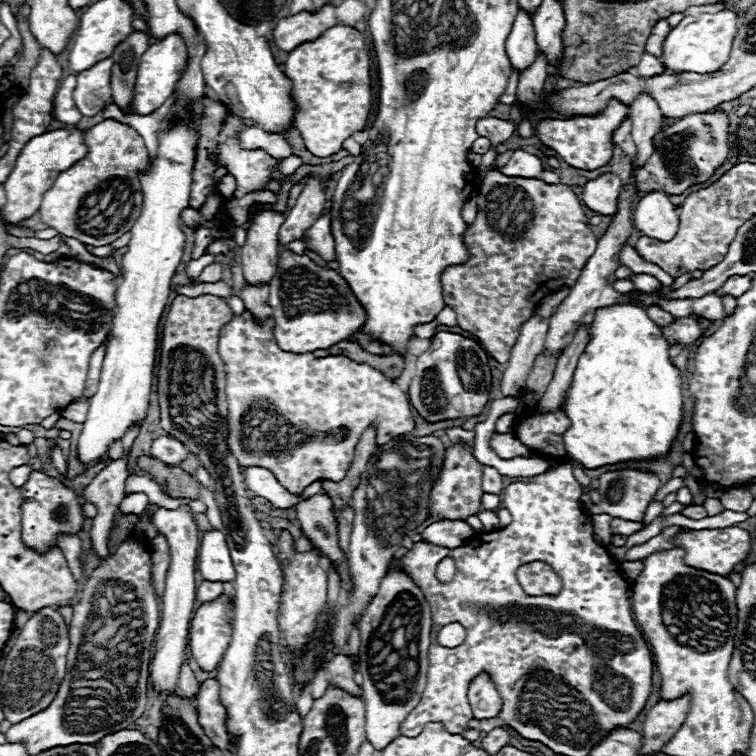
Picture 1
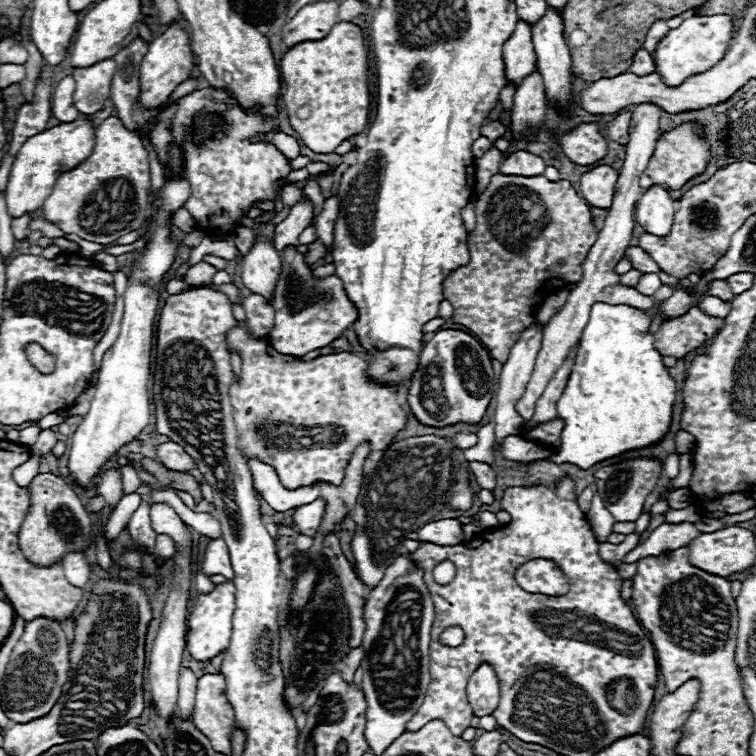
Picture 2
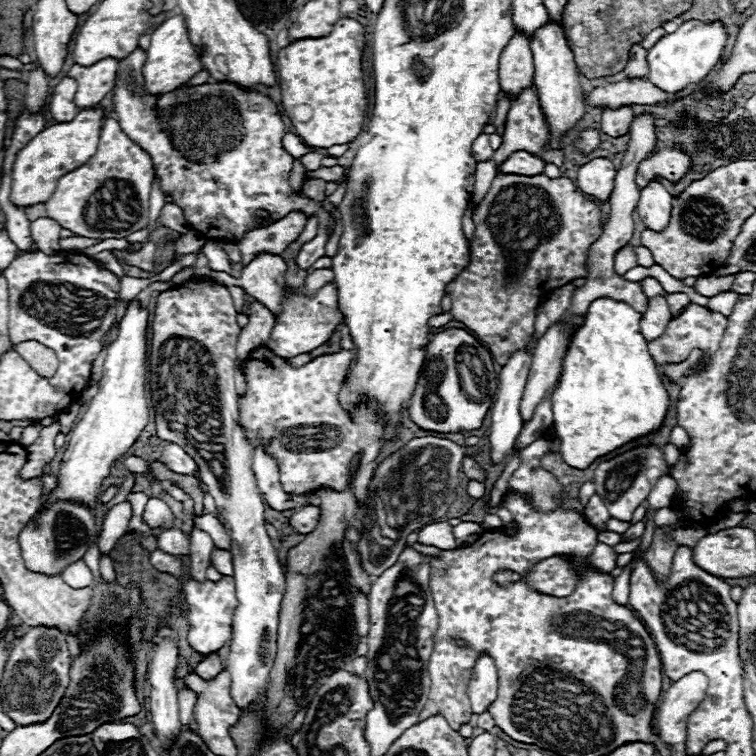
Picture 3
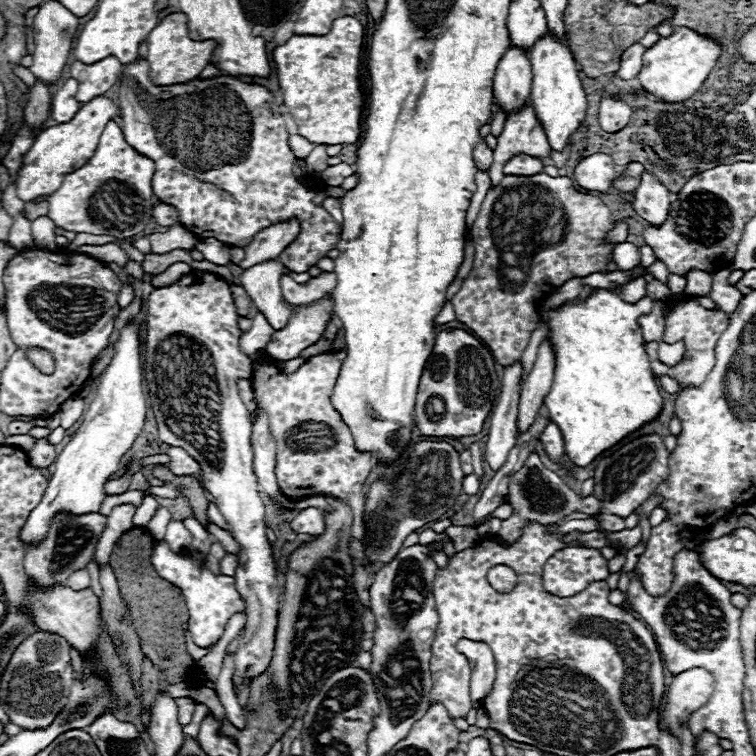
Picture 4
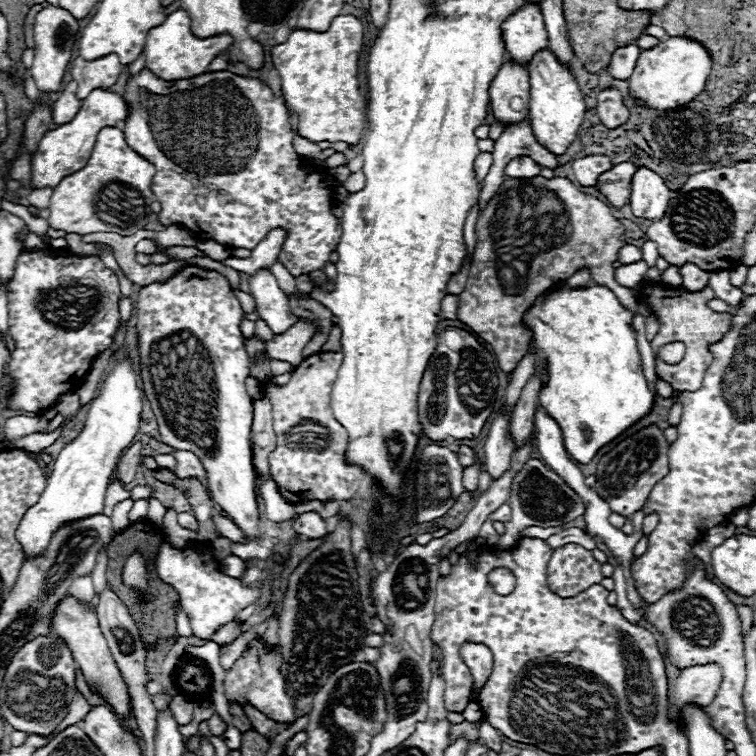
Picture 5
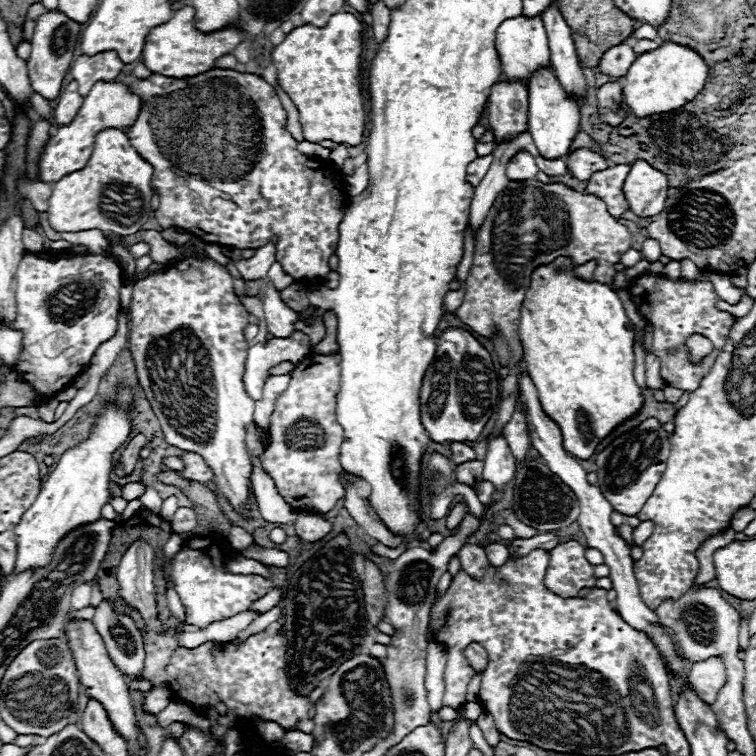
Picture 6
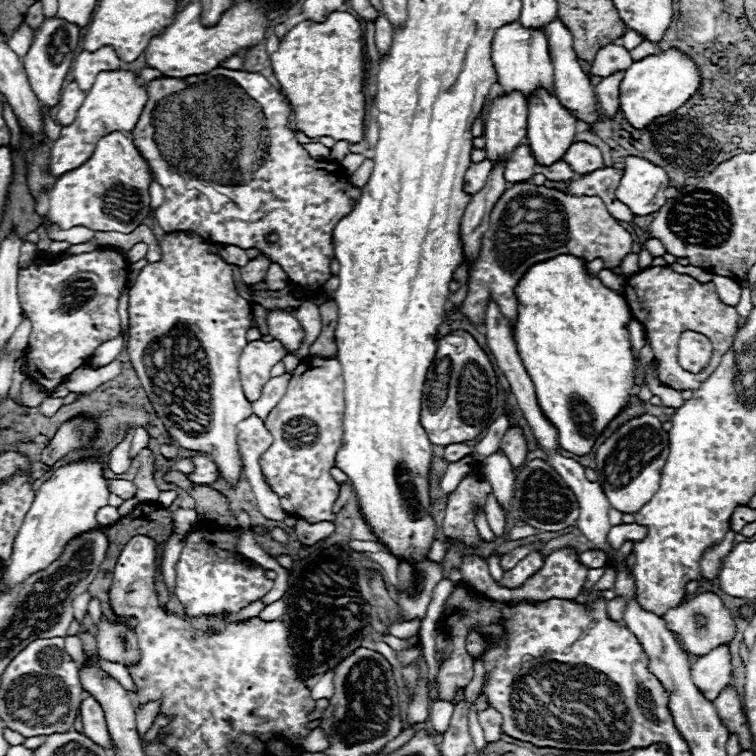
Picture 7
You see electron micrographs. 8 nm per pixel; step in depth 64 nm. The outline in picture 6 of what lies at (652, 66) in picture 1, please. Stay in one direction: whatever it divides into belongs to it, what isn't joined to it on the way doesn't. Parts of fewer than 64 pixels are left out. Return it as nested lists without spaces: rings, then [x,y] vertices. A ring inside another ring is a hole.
[[[620,44],[620,46],[610,48],[602,56],[602,62],[598,66],[598,72],[608,74],[612,78],[622,78],[622,76],[628,74],[628,70],[634,64],[634,60],[636,60],[636,52],[632,50],[632,46]]]

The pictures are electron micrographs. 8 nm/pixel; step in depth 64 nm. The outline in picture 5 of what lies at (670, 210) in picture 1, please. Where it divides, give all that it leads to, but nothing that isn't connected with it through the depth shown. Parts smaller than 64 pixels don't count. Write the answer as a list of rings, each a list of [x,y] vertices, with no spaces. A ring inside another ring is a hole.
[[[640,166],[634,174],[630,194],[630,206],[634,216],[646,220],[660,220],[666,214],[668,200],[670,190],[664,180],[656,172],[650,172],[648,168]]]

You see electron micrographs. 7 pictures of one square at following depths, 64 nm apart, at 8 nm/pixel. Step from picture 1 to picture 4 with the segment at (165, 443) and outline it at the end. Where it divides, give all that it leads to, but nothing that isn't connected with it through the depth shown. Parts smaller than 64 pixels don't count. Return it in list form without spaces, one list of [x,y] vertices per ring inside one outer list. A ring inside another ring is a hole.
[[[170,446],[166,454],[170,456],[168,468],[172,472],[178,472],[178,476],[200,476],[200,464],[186,450],[178,446]]]

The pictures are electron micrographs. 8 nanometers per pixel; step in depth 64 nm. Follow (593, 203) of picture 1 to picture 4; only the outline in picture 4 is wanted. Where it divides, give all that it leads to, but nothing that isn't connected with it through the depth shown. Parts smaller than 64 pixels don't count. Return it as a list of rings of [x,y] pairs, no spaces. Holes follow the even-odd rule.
[[[594,154],[584,158],[576,170],[574,170],[574,180],[578,186],[590,192],[602,192],[606,194],[612,186],[612,180],[620,174],[618,166],[612,162],[608,154]]]

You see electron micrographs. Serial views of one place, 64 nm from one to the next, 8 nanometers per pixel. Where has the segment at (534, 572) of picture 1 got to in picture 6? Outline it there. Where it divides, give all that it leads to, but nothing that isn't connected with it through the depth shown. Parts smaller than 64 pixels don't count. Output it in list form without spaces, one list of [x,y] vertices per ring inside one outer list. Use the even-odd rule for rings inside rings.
[[[564,542],[550,550],[544,584],[562,598],[574,598],[582,588],[596,584],[594,566],[584,556],[586,548],[578,542]]]

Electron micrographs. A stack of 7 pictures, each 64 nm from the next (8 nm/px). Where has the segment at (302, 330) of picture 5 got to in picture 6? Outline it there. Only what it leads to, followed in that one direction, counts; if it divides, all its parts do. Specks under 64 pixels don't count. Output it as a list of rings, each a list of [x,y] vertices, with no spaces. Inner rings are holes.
[[[296,330],[290,338],[272,338],[266,344],[248,348],[244,388],[250,398],[262,398],[262,388],[268,378],[268,370],[278,362],[300,364],[308,356],[308,336]]]

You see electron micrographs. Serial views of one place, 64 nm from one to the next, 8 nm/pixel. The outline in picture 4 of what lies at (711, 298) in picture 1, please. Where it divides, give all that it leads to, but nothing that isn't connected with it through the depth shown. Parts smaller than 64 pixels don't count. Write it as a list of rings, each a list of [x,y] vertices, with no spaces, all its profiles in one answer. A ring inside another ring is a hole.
[[[718,270],[716,274],[712,274],[714,284],[712,284],[710,298],[716,302],[718,310],[722,310],[726,314],[732,314],[734,308],[738,306],[738,300],[742,300],[742,294],[734,286],[726,284],[728,276],[730,276],[728,270]]]

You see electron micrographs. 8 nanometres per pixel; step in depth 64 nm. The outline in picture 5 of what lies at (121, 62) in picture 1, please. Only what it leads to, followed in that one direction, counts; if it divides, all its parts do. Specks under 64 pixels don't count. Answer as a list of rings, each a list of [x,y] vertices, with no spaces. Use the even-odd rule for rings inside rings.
[[[144,68],[142,72],[138,74],[130,74],[128,76],[128,84],[124,86],[122,90],[122,98],[124,102],[128,104],[130,112],[128,112],[128,118],[122,122],[122,128],[124,128],[124,136],[126,136],[126,142],[130,144],[130,148],[134,148],[140,156],[146,156],[146,160],[150,160],[154,166],[156,166],[156,174],[152,178],[152,192],[156,196],[156,200],[162,204],[162,212],[158,216],[160,224],[164,226],[170,226],[170,224],[178,224],[178,226],[184,226],[188,230],[192,230],[200,240],[216,240],[220,244],[228,244],[228,246],[234,246],[234,248],[254,248],[254,244],[258,244],[258,240],[262,240],[262,236],[266,236],[266,232],[270,232],[270,228],[286,228],[288,230],[288,238],[282,246],[282,252],[278,256],[278,262],[282,262],[286,266],[286,270],[292,274],[292,276],[300,276],[300,274],[310,274],[312,270],[322,270],[324,264],[328,262],[328,256],[330,252],[336,250],[338,242],[340,242],[340,234],[342,234],[342,228],[340,228],[340,220],[336,220],[336,216],[330,212],[330,202],[332,202],[332,194],[334,194],[334,186],[330,184],[330,176],[328,176],[328,170],[322,170],[318,166],[312,166],[312,164],[306,164],[302,162],[302,158],[294,152],[294,146],[292,146],[292,130],[290,130],[290,122],[288,122],[288,108],[286,104],[282,102],[282,98],[276,98],[272,94],[272,90],[260,82],[260,80],[254,80],[254,78],[240,78],[228,70],[222,70],[222,72],[208,72],[208,74],[200,74],[200,76],[194,76],[194,78],[188,78],[188,80],[176,80],[176,82],[162,82],[158,80],[148,68]],[[190,178],[196,178],[204,184],[214,184],[218,190],[224,190],[226,194],[220,194],[216,190],[208,190],[206,186],[192,186]],[[198,196],[206,196],[206,202],[200,204],[198,202]],[[198,228],[198,230],[196,230]]]

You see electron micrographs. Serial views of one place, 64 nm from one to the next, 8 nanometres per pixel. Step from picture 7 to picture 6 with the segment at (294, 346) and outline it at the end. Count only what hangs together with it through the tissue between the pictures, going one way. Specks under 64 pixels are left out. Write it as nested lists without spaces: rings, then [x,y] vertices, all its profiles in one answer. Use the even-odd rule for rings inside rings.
[[[260,280],[260,294],[262,294],[262,310],[264,310],[264,322],[272,336],[290,336],[290,332],[296,330],[296,322],[300,322],[298,314],[284,304],[280,298],[280,290],[272,286],[270,280]]]

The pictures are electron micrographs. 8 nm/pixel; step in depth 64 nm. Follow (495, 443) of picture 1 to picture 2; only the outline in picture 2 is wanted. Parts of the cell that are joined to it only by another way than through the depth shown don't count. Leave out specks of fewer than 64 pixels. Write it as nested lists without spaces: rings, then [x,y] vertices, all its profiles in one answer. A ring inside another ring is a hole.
[[[506,436],[502,444],[498,444],[498,450],[502,454],[502,458],[506,460],[518,460],[524,464],[536,462],[540,458],[548,458],[552,452],[548,448],[542,448],[538,444],[530,444],[526,440],[522,440],[520,436]]]

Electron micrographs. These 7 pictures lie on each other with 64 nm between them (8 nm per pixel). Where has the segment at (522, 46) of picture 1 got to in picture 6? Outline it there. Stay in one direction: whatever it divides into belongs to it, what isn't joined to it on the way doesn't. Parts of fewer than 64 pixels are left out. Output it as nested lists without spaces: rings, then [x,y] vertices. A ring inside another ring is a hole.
[[[502,76],[490,90],[488,120],[496,134],[494,144],[524,132],[528,128],[528,86],[522,80],[510,82]]]

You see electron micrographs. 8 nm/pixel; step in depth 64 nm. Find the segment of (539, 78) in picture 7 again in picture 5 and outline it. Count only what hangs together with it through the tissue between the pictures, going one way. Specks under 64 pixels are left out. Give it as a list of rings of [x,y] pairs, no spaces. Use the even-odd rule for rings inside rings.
[[[524,2],[524,6],[510,14],[502,24],[504,44],[510,58],[530,64],[532,56],[548,46],[548,32],[538,4]]]

